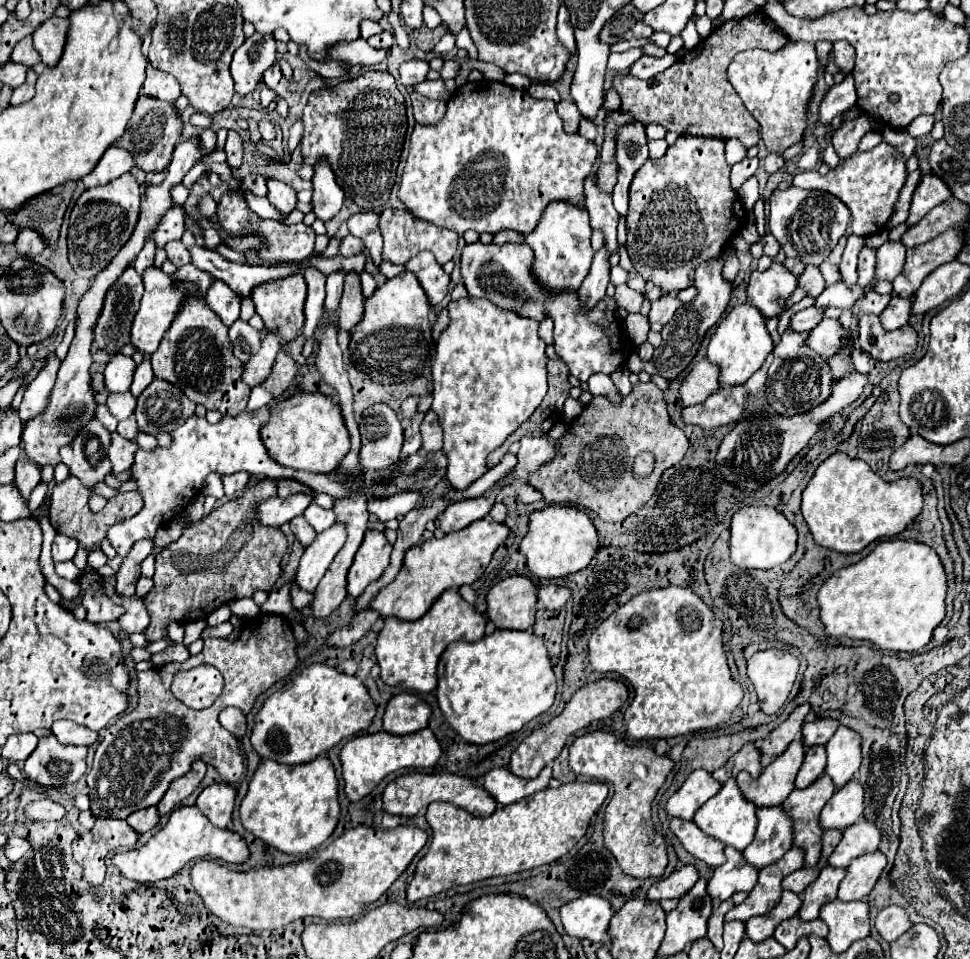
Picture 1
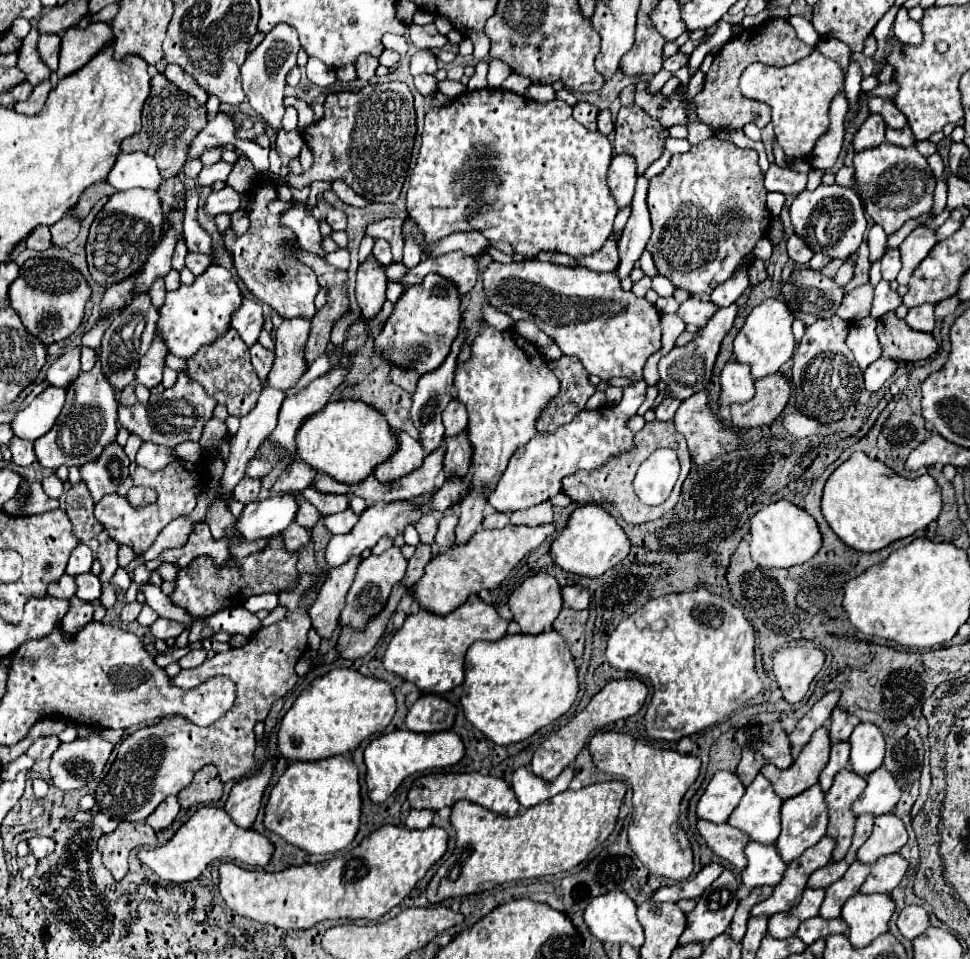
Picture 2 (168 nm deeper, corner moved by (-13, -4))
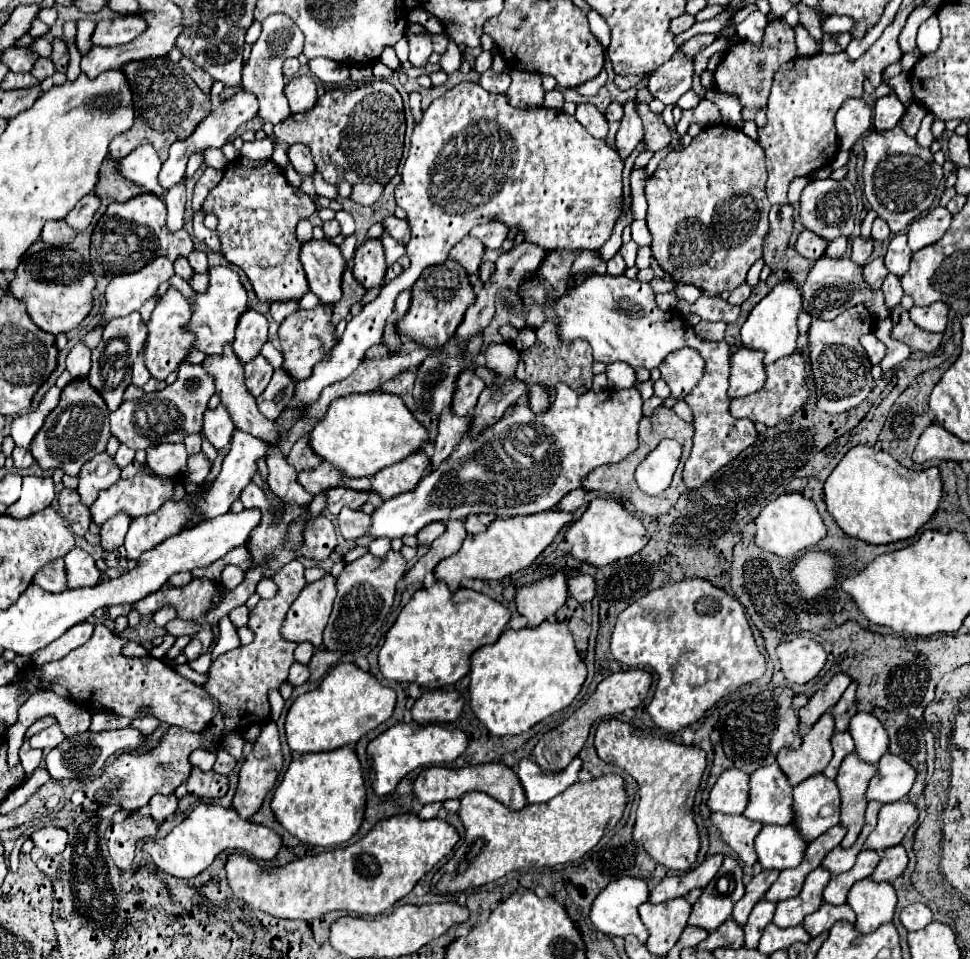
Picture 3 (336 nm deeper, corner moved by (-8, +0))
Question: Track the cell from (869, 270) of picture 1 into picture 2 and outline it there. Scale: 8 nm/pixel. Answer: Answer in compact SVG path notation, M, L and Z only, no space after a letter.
M889 249L881 259L881 275L885 281L893 281L901 269L901 257L897 249Z

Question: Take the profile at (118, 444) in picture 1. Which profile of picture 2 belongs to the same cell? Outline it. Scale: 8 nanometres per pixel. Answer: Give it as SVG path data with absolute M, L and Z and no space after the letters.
M145 441L141 445L141 449L137 451L135 465L137 467L145 467L149 471L157 471L157 469L163 469L165 465L169 465L175 459L177 459L177 455L175 455L173 449L161 447L161 445L153 445L153 443Z

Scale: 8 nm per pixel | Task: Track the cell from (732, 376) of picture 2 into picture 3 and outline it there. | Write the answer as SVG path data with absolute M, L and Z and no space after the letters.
M738 349L730 359L730 389L728 395L732 399L756 393L764 387L766 381L766 367L764 367L764 353L756 349Z

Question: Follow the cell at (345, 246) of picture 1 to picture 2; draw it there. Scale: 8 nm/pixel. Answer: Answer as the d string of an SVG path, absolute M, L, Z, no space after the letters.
M377 239L375 241L375 247L371 251L371 255L381 263L381 265L389 265L393 259L391 259L391 251L389 251L389 243L383 241L383 239Z

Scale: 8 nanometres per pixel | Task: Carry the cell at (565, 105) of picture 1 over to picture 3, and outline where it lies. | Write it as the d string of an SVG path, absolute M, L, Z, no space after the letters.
M582 103L578 105L576 109L576 119L578 123L584 125L584 129L592 135L592 137L600 137L600 139L606 139L608 135L608 121L606 117L590 103Z

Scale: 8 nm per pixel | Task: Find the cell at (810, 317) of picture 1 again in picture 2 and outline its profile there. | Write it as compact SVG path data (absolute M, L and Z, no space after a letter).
M869 283L861 285L845 295L845 301L841 303L841 309L837 309L837 315L845 321L857 321L861 317L867 317L871 301L873 301L873 287Z

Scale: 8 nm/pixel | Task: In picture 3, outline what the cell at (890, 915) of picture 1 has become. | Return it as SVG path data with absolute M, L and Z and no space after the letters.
M914 903L900 913L900 921L908 931L918 931L924 929L928 923L932 923L932 911L924 903Z

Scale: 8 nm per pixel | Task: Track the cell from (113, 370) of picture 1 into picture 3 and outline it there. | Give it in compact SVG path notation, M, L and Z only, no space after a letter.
M170 287L164 293L162 301L158 301L158 305L152 313L152 319L148 323L148 343L146 343L146 355L144 355L146 367L154 379L166 379L172 371L176 371L180 367L180 363L192 351L192 341L196 337L192 337L192 333L188 333L184 329L184 325L188 325L188 321L190 321L190 315L192 315L192 311L190 311L186 299L174 287Z

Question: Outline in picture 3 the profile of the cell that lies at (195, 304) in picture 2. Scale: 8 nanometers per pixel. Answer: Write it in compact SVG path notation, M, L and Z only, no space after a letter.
M212 267L210 271L210 287L206 293L194 297L194 313L188 323L188 331L196 335L194 349L204 351L208 355L218 355L224 345L234 341L234 331L240 321L240 315L248 311L248 293L240 283L238 273L228 267Z

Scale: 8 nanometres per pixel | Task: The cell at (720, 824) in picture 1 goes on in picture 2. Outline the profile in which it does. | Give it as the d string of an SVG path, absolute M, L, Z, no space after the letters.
M757 775L741 797L737 809L733 809L729 815L727 823L735 829L741 829L751 841L773 845L781 831L781 803L783 801L773 793L769 781L763 775Z

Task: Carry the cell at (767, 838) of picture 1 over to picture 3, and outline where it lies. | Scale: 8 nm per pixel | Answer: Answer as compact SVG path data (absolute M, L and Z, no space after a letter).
M822 773L794 787L794 825L806 841L814 841L840 823L840 791L836 781Z

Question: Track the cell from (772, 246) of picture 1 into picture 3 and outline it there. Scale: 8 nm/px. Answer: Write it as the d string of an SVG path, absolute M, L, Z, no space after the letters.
M804 229L796 241L796 251L806 259L820 259L826 247L828 247L828 241L824 241L822 237L816 237L816 233L808 229Z

